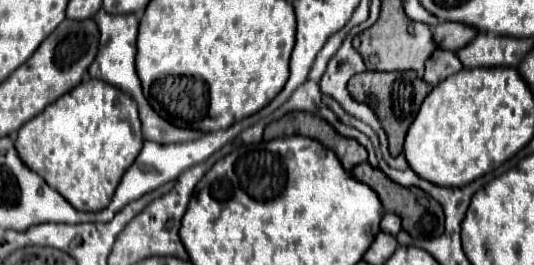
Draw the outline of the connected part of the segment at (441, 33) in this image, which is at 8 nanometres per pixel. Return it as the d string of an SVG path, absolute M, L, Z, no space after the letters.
M442 21L442 23L438 23L434 27L434 41L438 43L438 47L450 49L450 51L462 49L476 35L478 35L478 29L476 27L454 23L454 21Z

